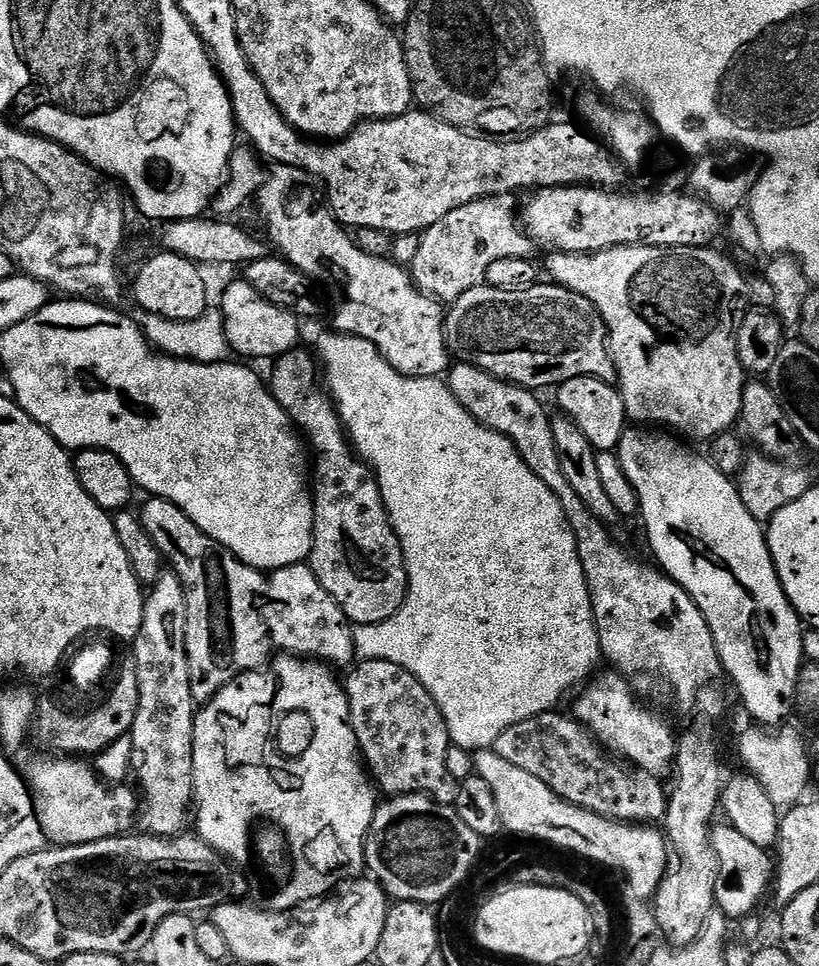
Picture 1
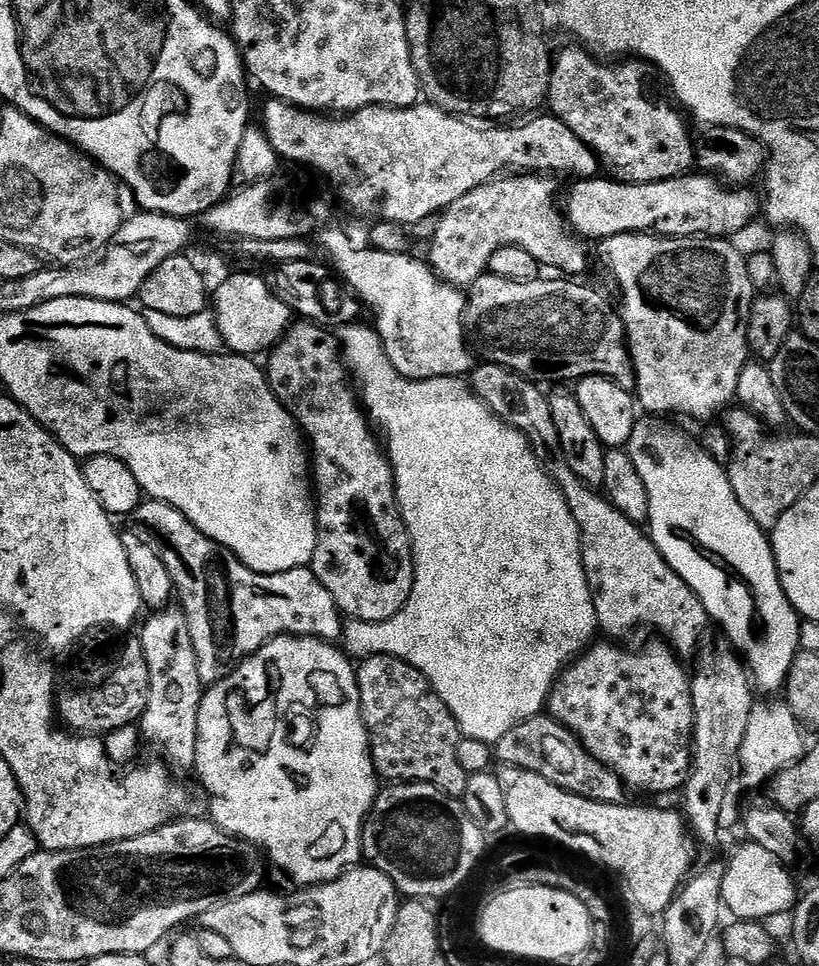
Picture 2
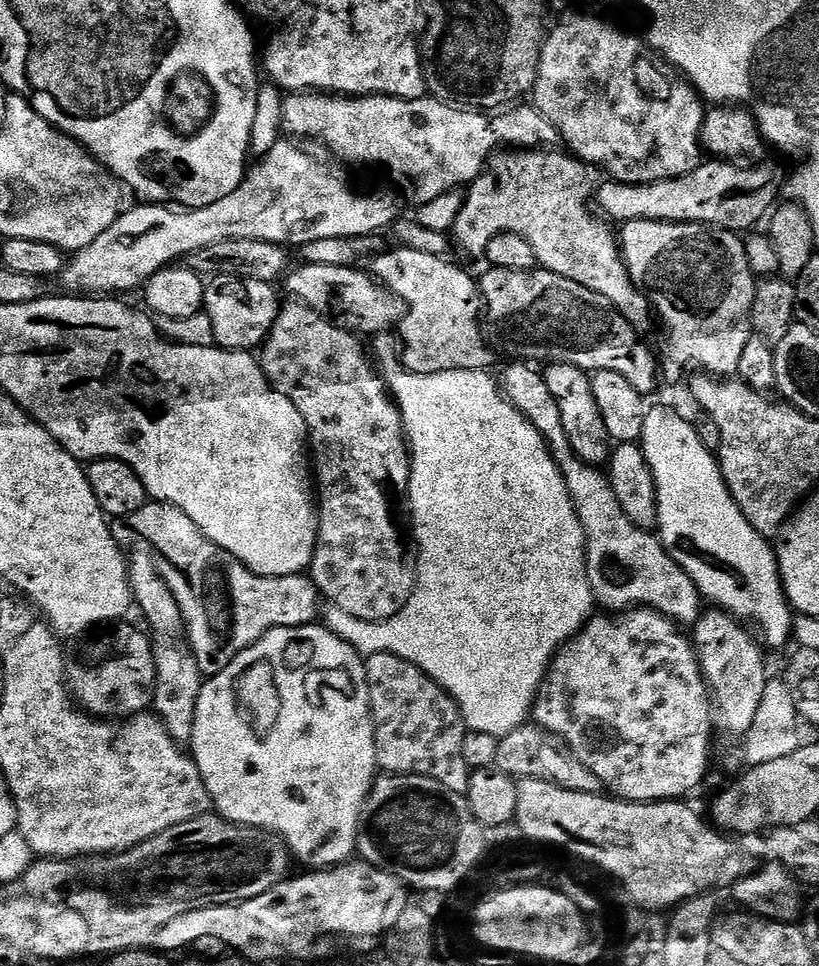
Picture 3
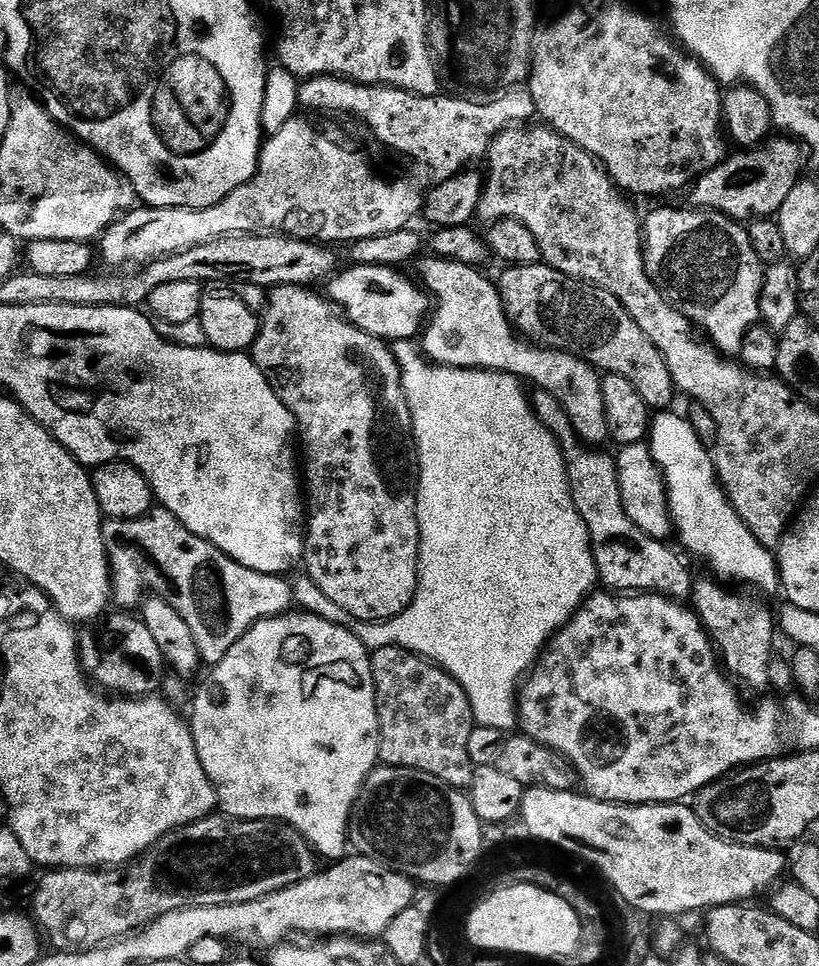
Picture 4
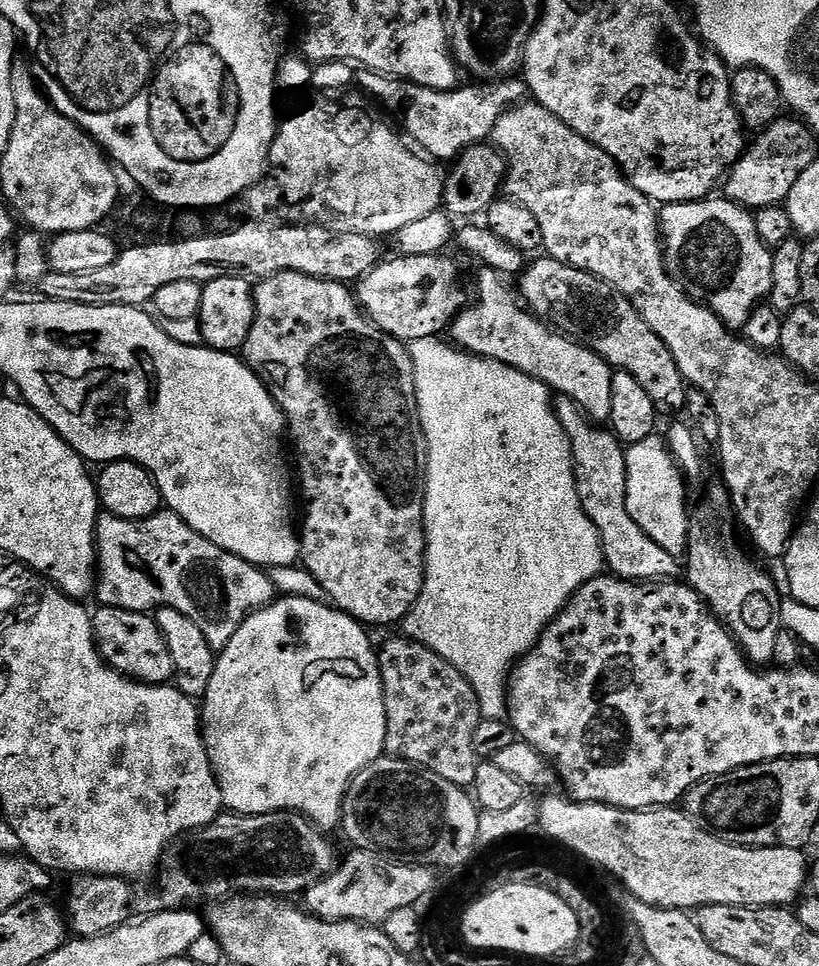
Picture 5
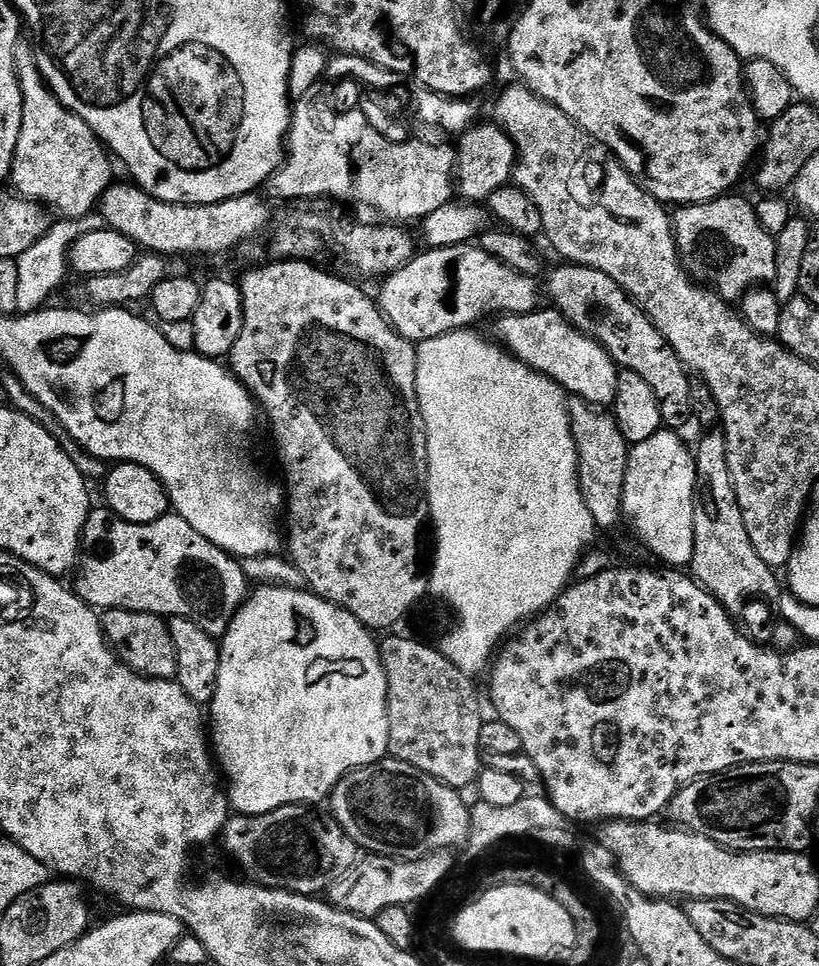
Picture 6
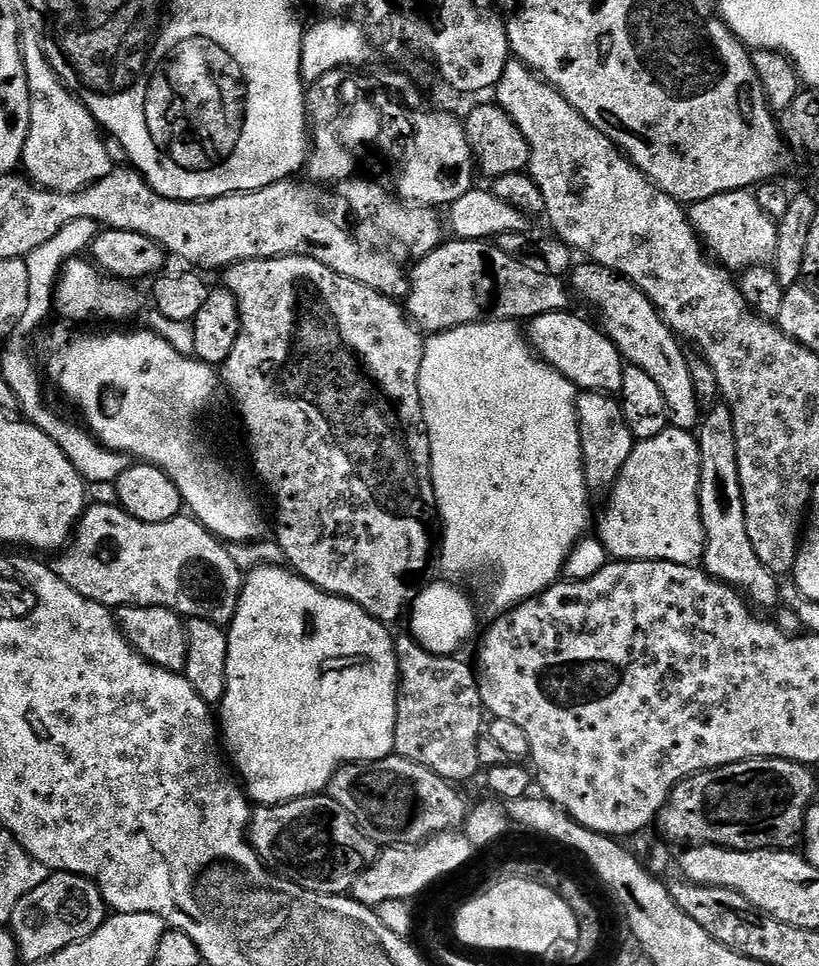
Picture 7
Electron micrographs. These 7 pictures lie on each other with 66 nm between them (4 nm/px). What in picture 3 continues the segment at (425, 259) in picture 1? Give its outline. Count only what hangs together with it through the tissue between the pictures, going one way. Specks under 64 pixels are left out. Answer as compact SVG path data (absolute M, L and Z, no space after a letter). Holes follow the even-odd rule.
M560 150L501 151L485 168L484 173L467 185L464 205L457 214L454 227L455 247L459 251L461 248L468 256L480 258L495 236L504 232L518 234L523 240L530 242L530 246L534 246L537 265L543 271L570 278L570 282L578 282L578 286L586 286L586 290L602 294L602 298L610 301L637 332L647 334L652 328L652 320L654 321L649 297L633 282L628 273L617 233L612 233L613 225L594 211L594 183L588 177L589 165L567 151L556 151Z

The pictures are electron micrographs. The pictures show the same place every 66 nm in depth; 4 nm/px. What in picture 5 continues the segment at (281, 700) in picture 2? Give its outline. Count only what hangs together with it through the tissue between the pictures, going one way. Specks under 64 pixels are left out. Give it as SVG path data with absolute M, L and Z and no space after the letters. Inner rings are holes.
M280 596L264 608L250 613L238 626L234 638L230 638L225 648L219 649L210 686L206 686L206 694L202 697L200 726L204 734L204 745L212 763L212 771L216 774L216 781L224 799L223 807L229 813L257 816L271 812L298 812L301 816L307 816L321 830L341 827L340 814L344 807L344 795L348 784L366 766L385 755L386 714L380 662L377 649L374 644L372 648L372 640L364 632L367 632L365 625L335 606L297 596Z

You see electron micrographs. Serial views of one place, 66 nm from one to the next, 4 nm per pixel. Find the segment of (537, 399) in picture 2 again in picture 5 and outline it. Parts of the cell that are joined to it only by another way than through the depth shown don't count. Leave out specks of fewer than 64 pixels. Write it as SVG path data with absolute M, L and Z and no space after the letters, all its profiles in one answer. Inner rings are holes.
M557 395L554 400L556 417L566 432L566 438L572 451L572 469L576 479L578 498L582 502L582 510L600 535L600 545L604 551L604 562L607 571L621 580L637 582L668 582L679 577L682 564L658 542L654 542L630 518L630 510L626 510L626 451L607 427L597 426L589 420L584 412L570 398Z

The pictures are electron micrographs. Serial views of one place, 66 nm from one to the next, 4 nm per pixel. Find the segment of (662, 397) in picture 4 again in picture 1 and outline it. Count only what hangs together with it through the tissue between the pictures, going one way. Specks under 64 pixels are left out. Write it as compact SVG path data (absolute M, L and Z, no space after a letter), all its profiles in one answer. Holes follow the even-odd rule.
M485 282L451 301L446 312L446 339L455 359L478 366L500 380L509 380L511 384L521 384L523 388L533 390L552 390L579 376L615 381L616 367L608 350L608 328L600 317L600 311L590 298L584 298L561 284L547 283L537 282L529 288L494 288Z

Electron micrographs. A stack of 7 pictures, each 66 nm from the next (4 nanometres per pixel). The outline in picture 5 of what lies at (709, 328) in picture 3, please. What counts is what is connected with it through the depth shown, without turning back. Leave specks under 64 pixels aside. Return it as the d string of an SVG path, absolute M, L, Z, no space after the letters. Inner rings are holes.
M709 198L685 204L666 204L659 209L658 223L664 247L664 271L690 300L703 304L729 330L743 329L746 318L767 297L772 288L773 249L764 245L751 211L732 200Z

